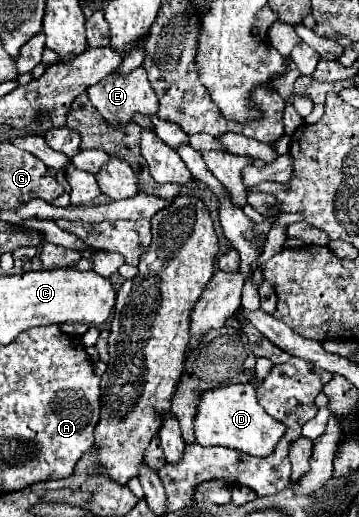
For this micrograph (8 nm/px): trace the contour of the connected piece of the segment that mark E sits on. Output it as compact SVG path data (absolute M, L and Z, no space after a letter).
M138 66L136 70L132 70L128 74L112 72L104 80L100 80L100 84L88 86L88 96L90 96L90 102L94 104L94 108L114 126L124 126L128 120L132 120L134 112L150 116L150 114L156 114L156 110L158 110L158 98L154 94L154 88L150 86L144 66Z

